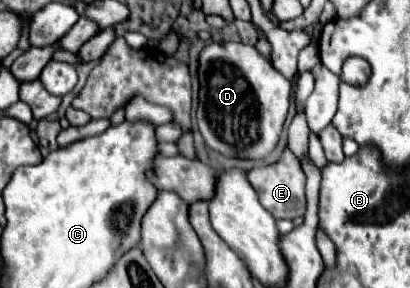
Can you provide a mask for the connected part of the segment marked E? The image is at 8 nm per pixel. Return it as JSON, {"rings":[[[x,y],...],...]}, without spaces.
{"rings":[[[285,149],[285,153],[281,155],[281,159],[275,165],[263,165],[263,167],[251,169],[247,173],[247,179],[253,185],[253,189],[257,191],[261,205],[275,219],[293,221],[295,217],[305,215],[305,173],[289,149]]]}

